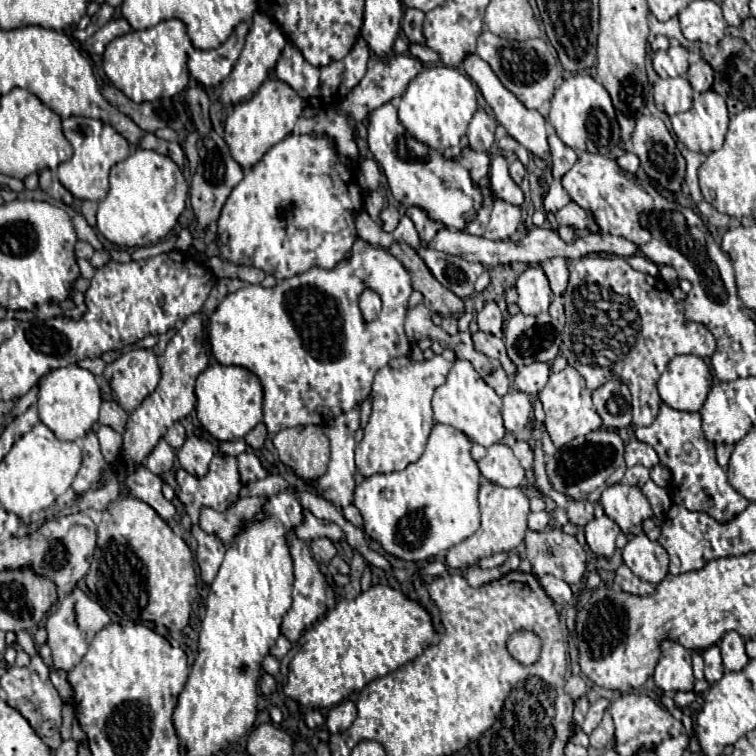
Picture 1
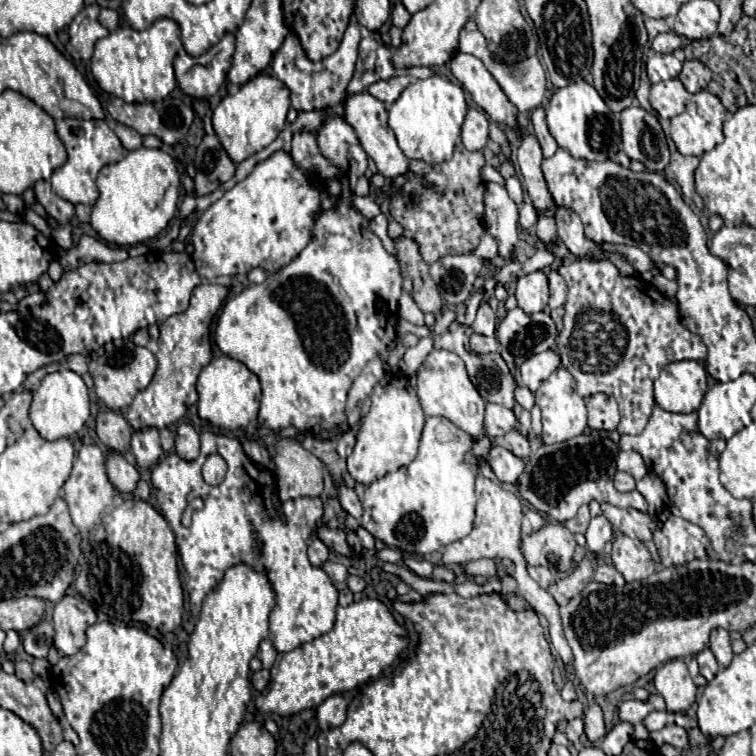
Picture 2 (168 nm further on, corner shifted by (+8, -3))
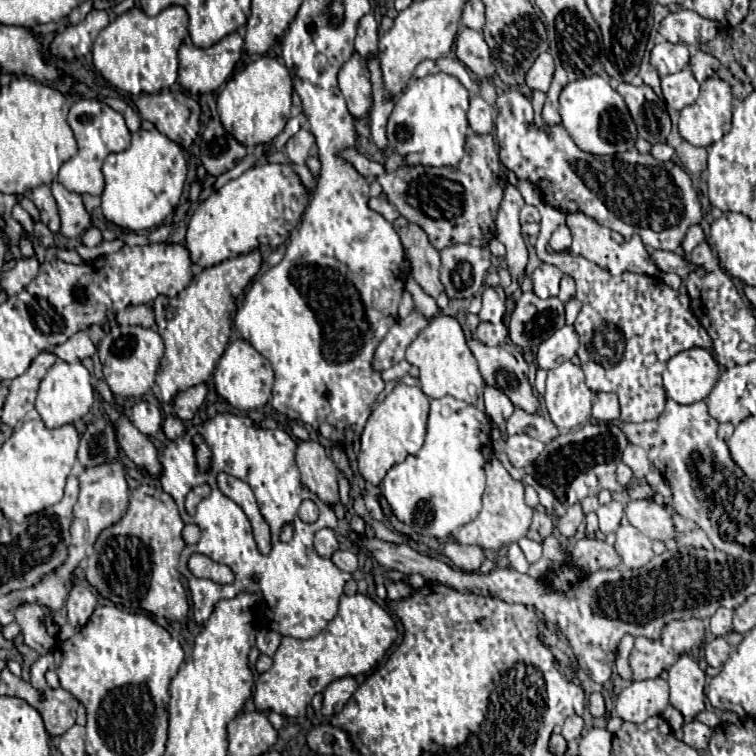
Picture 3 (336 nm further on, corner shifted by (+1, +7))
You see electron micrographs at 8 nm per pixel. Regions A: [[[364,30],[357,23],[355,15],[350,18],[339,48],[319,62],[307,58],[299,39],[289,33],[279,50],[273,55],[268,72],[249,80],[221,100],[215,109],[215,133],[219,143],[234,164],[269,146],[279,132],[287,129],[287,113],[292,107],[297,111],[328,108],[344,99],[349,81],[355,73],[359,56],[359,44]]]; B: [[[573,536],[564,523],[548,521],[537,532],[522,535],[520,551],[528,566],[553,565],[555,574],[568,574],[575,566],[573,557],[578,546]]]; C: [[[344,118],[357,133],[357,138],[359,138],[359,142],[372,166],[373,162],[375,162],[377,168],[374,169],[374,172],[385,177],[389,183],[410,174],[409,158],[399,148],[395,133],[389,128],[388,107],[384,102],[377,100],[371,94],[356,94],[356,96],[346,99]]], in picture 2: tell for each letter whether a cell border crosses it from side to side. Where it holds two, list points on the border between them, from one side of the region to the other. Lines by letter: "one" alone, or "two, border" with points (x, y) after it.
A: two, border (268, 73), (278, 79), (289, 90), (289, 103), (291, 106)
B: one
C: one

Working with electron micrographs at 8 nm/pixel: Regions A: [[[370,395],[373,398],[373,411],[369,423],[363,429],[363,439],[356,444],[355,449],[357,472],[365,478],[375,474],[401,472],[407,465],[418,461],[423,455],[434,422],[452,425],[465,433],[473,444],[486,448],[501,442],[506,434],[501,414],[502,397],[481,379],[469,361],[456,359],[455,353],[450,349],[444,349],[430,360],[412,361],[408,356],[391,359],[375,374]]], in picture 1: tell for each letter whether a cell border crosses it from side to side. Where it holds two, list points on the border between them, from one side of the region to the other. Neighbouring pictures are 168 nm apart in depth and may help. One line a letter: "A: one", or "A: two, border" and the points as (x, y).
A: two, border (456, 360), (452, 363), (444, 376), (444, 380), (434, 390), (431, 397), (434, 421)

